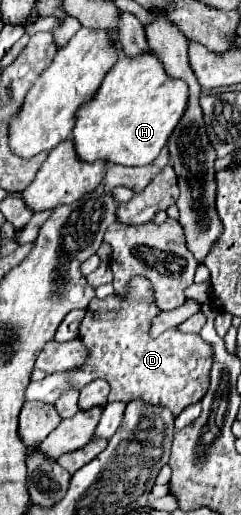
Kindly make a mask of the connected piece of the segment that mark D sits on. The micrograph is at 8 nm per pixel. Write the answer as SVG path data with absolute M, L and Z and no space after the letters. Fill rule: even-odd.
M132 277L128 281L126 293L124 295L110 295L102 303L100 307L96 307L98 299L92 299L92 303L88 305L86 317L80 323L80 339L84 343L84 347L88 349L88 357L86 361L72 369L72 371L62 371L62 373L52 373L46 375L42 381L38 383L30 383L26 389L26 399L34 399L34 401L44 401L44 403L54 403L62 393L64 387L68 387L68 383L72 383L72 387L82 389L86 383L90 383L92 379L106 379L110 383L110 395L108 401L134 401L140 399L148 405L156 405L156 407L168 407L172 411L172 415L180 415L188 405L194 405L198 401L202 401L202 395L208 391L210 387L210 369L212 369L212 345L206 343L198 333L182 333L178 327L166 329L162 335L152 337L150 327L152 327L152 319L160 313L160 309L156 307L156 303L152 303L152 289L148 287L148 279L144 277Z

